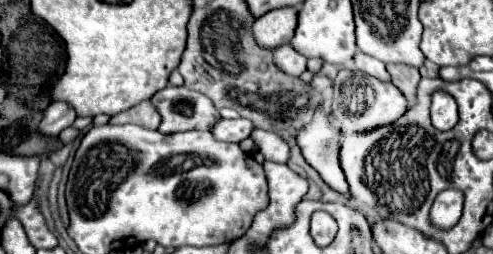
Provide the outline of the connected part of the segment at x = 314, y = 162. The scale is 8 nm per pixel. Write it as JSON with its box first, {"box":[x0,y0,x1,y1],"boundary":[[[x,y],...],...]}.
{"box":[297,110,347,194],"boundary":[[[323,110],[315,112],[315,118],[297,134],[297,142],[305,160],[321,174],[321,178],[335,190],[347,194],[347,180],[339,166],[339,132],[329,124],[329,116]]]}

